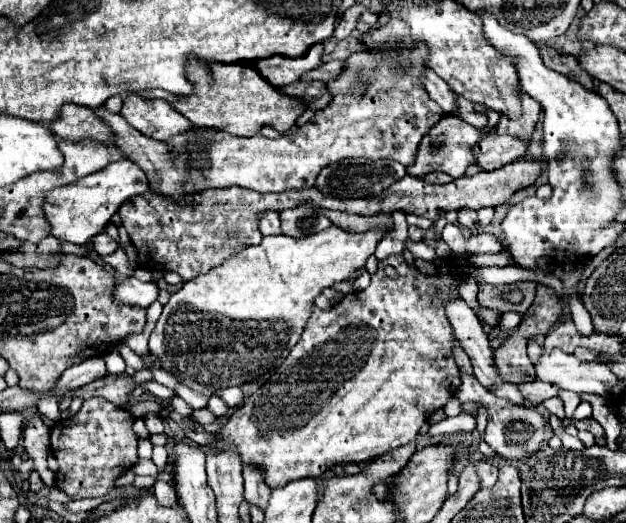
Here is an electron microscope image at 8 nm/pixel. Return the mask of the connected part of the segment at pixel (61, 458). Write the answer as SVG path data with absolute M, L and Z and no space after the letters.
M88 398L72 418L56 422L50 430L50 450L58 462L56 486L68 498L106 496L114 488L116 478L138 460L138 436L132 424L134 416L130 410L118 408L104 398Z

